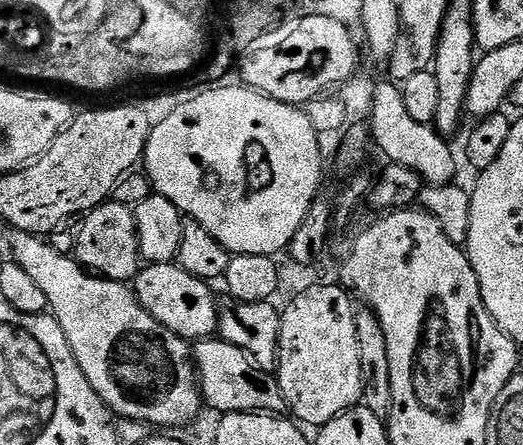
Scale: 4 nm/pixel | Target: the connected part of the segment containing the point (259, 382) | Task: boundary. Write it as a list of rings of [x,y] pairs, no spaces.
[[[209,337],[199,340],[194,347],[196,374],[200,380],[200,394],[219,413],[284,413],[288,402],[273,372],[262,369],[250,353],[230,345],[225,339]]]

